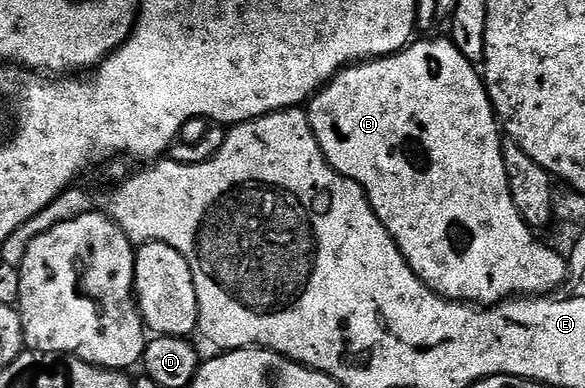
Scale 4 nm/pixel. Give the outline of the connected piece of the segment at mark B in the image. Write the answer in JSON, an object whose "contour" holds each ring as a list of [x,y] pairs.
{"contour":[[[418,38],[409,46],[402,49],[401,52],[396,52],[392,56],[384,56],[380,60],[367,60],[357,64],[351,64],[337,72],[330,79],[329,84],[315,94],[308,102],[308,115],[310,117],[310,125],[314,131],[316,142],[320,146],[320,150],[324,154],[324,158],[329,164],[334,167],[341,176],[347,176],[349,180],[355,180],[359,186],[366,192],[368,202],[372,206],[372,210],[376,214],[376,218],[380,218],[380,222],[388,230],[388,234],[392,234],[392,238],[396,242],[396,246],[400,250],[400,254],[404,254],[404,258],[408,262],[408,266],[412,266],[414,273],[423,280],[432,291],[438,295],[446,297],[448,300],[461,300],[467,304],[476,304],[479,306],[489,306],[491,304],[501,304],[503,300],[511,298],[521,298],[523,296],[545,296],[553,293],[555,290],[561,289],[568,280],[568,260],[565,255],[561,256],[558,252],[553,252],[546,244],[541,244],[537,240],[535,229],[530,228],[520,218],[520,214],[516,210],[516,202],[512,202],[512,194],[508,190],[508,174],[504,170],[504,158],[502,157],[502,146],[504,143],[503,137],[500,135],[500,125],[498,117],[494,115],[494,105],[490,103],[490,95],[486,92],[486,85],[483,77],[480,75],[479,69],[475,65],[468,62],[468,58],[464,58],[464,54],[460,54],[460,50],[456,50],[453,40],[443,38],[443,40],[434,40],[438,38]]]}

